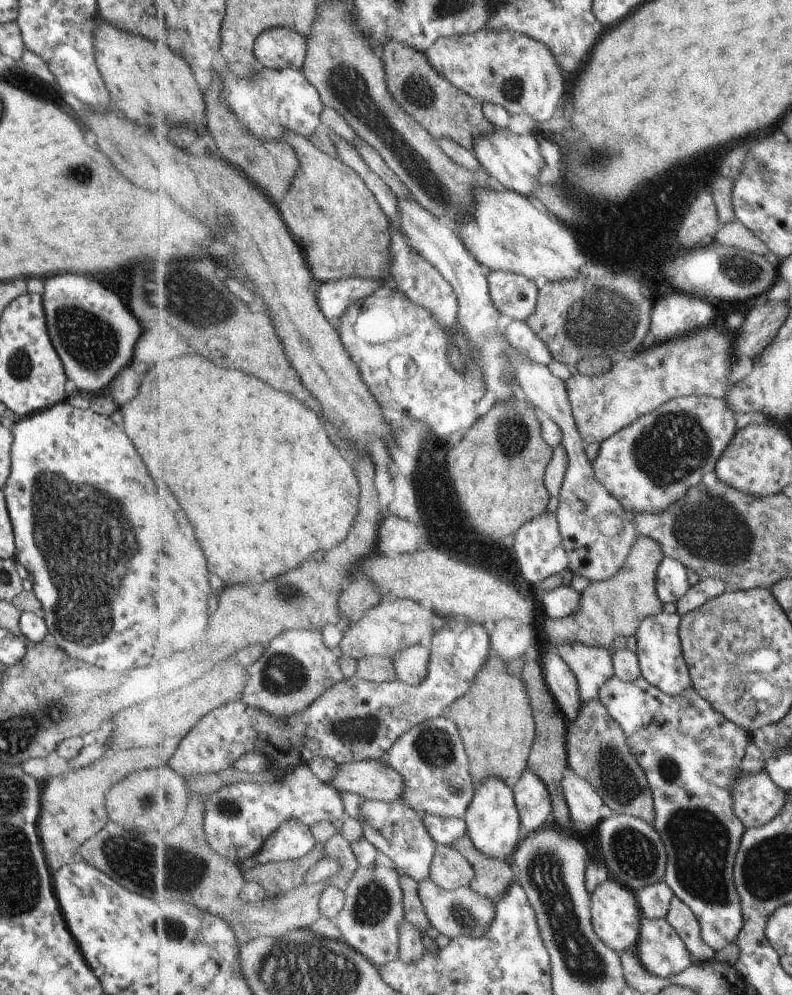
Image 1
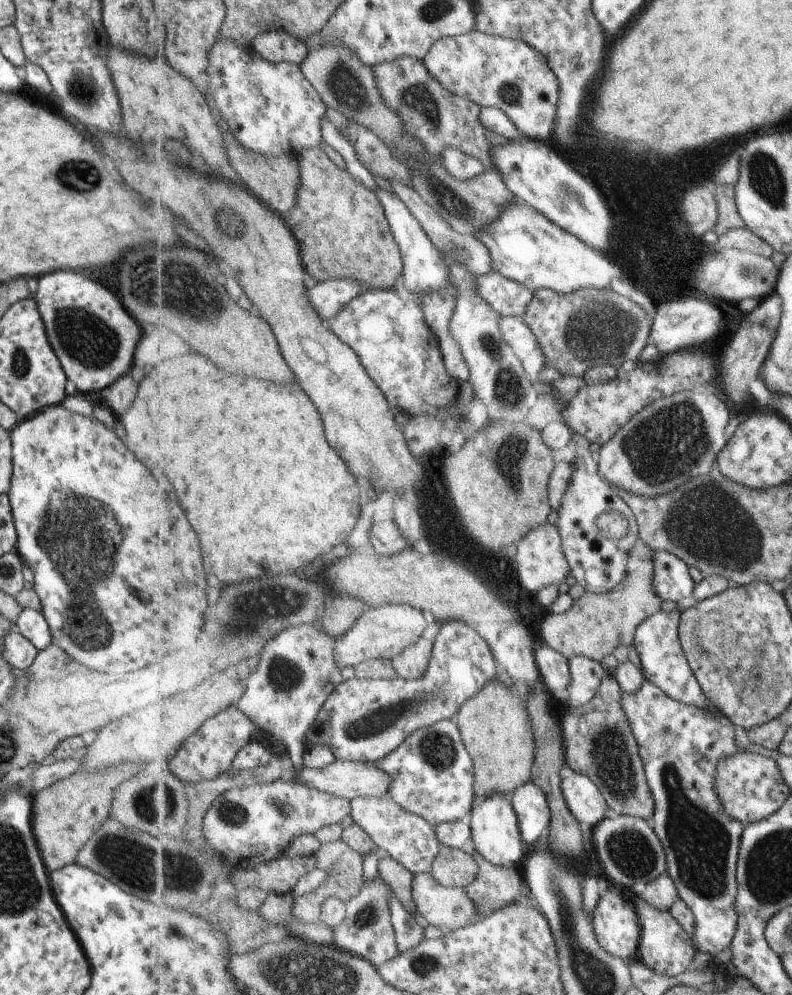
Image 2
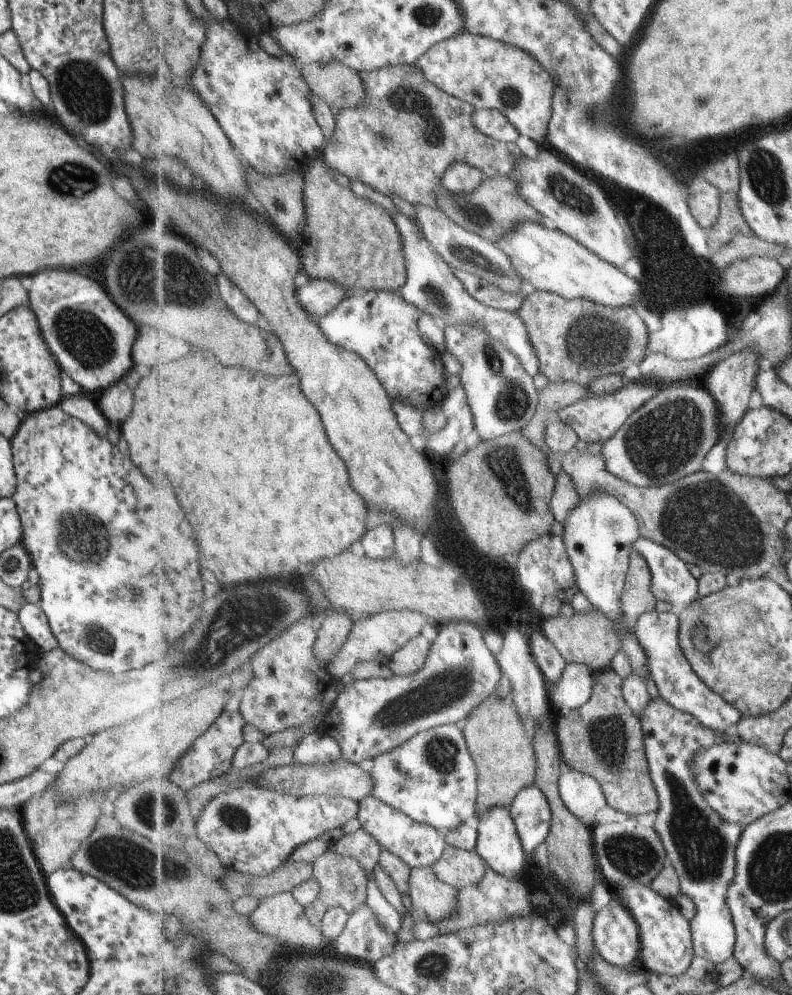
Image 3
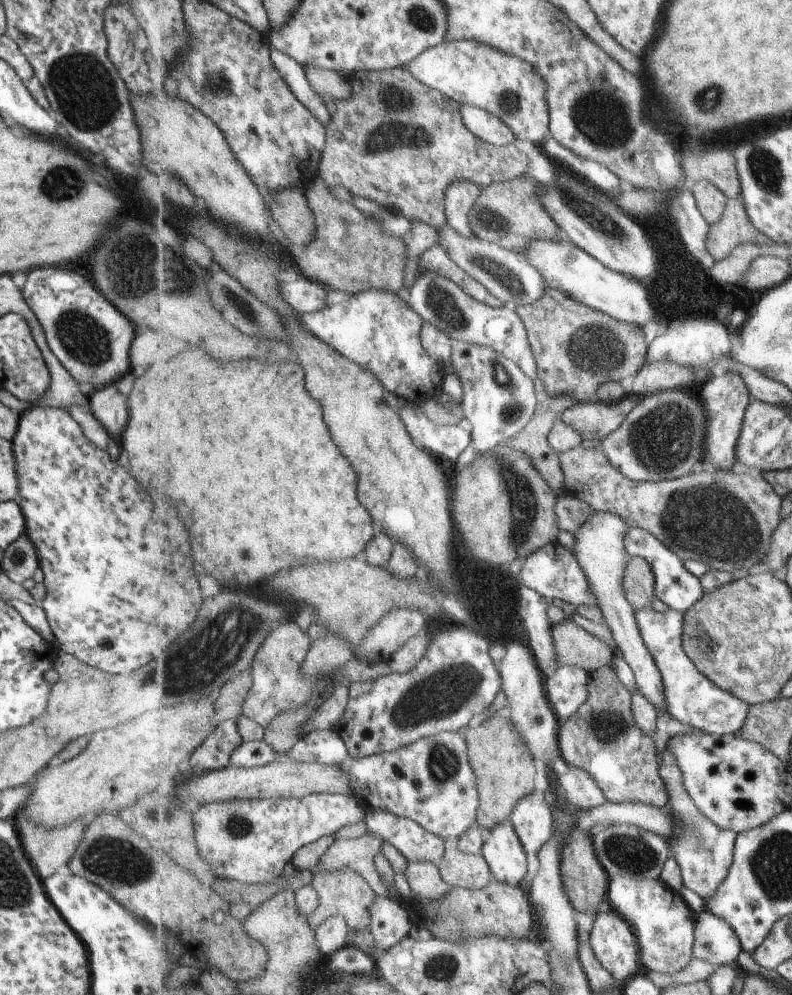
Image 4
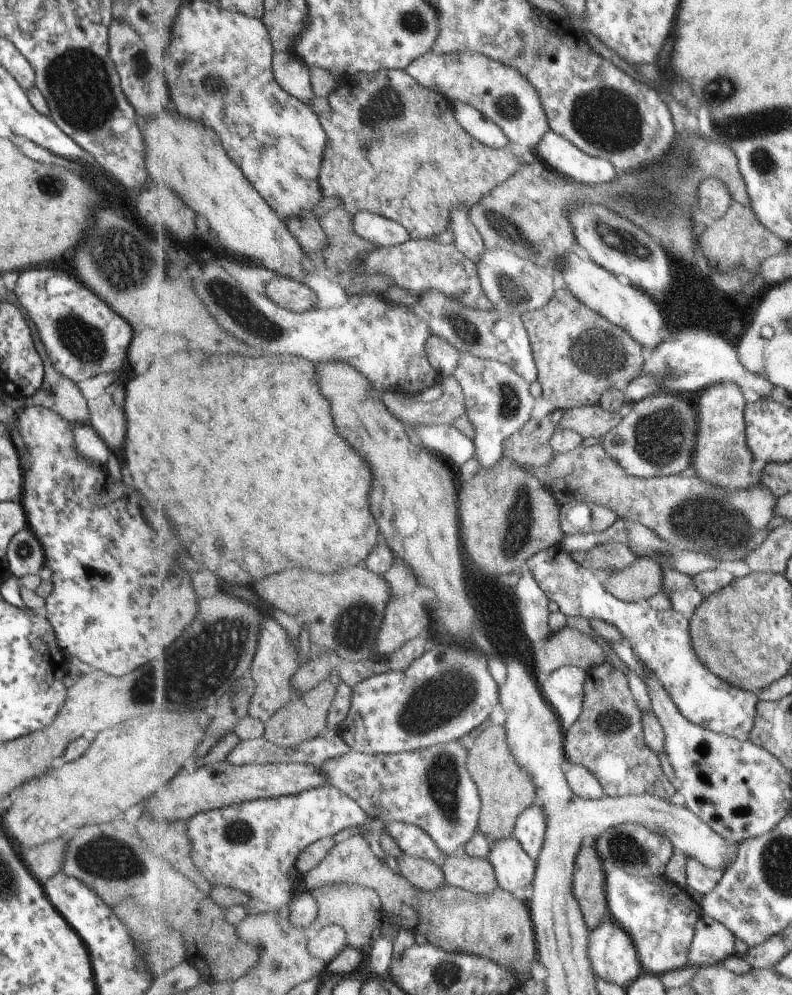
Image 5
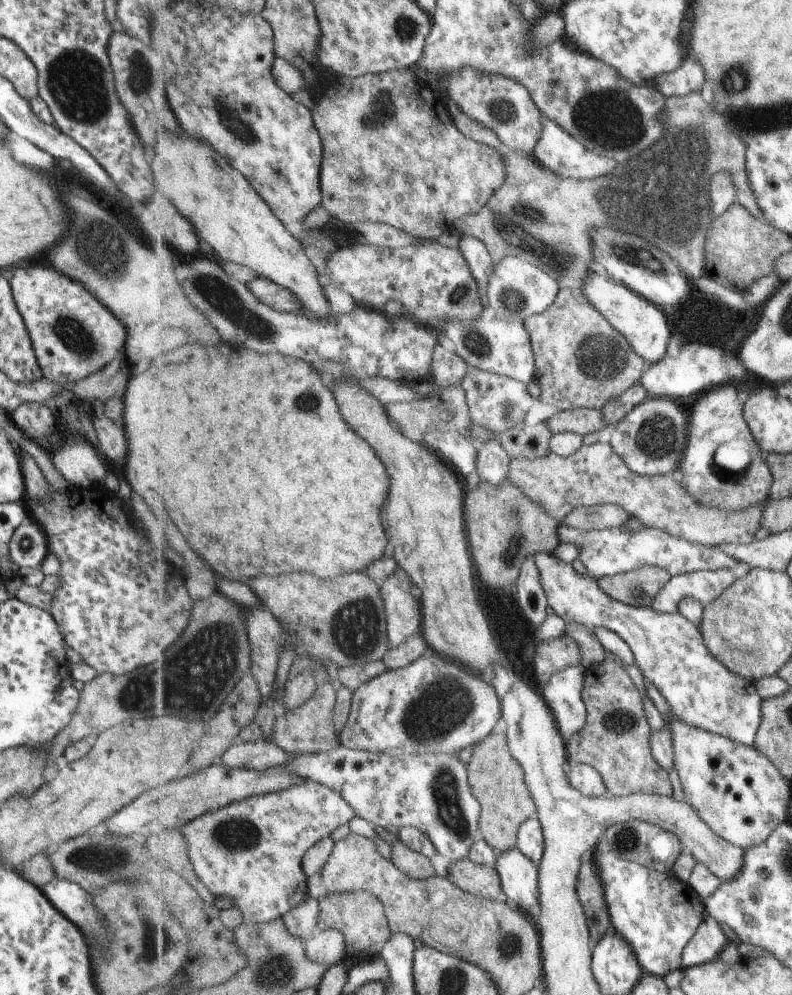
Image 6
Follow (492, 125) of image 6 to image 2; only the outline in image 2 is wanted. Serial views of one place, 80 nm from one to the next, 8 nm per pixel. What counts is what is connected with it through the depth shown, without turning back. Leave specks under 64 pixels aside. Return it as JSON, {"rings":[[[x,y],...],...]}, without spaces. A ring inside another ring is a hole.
{"rings":[[[475,28],[466,35],[438,40],[423,61],[453,94],[506,112],[525,137],[547,140],[554,134],[561,83],[547,57],[525,41],[485,34]]]}

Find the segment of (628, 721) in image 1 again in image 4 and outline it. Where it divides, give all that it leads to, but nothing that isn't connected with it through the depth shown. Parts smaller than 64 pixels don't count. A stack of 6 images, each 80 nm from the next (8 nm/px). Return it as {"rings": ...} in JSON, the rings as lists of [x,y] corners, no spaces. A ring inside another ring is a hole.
{"rings":[[[669,738],[658,762],[659,772],[670,798],[668,808],[674,818],[678,819],[678,826],[682,827],[682,833],[675,833],[675,838],[669,842],[671,855],[677,859],[681,867],[685,886],[697,893],[704,900],[706,907],[707,901],[718,893],[719,887],[730,873],[730,868],[734,864],[734,848],[739,834],[736,830],[721,828],[699,810],[684,783],[684,774],[676,756],[669,748]],[[704,909],[698,914],[694,938],[694,957],[711,963],[715,968],[735,963],[742,946],[731,923]]]}

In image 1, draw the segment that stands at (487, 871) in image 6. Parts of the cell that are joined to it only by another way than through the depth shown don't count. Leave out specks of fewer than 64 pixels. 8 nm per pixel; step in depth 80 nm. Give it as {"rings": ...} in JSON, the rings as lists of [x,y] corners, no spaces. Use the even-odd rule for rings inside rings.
{"rings":[[[438,845],[431,868],[431,879],[445,890],[469,887],[475,878],[473,865],[453,846]]]}

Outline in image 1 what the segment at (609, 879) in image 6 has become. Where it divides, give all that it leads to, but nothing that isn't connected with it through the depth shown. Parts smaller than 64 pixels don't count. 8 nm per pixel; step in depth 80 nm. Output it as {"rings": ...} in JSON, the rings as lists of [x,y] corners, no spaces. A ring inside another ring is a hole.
{"rings":[[[643,919],[636,951],[646,969],[658,977],[674,977],[694,962],[690,950],[666,919]]]}

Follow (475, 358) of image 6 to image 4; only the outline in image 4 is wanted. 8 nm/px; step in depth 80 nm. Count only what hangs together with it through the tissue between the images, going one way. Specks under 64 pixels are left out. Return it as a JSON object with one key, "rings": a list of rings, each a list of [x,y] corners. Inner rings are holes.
{"rings":[[[428,270],[417,272],[416,278],[408,293],[408,304],[418,311],[425,322],[429,321],[433,326],[447,333],[451,338],[463,339],[472,343],[493,347],[497,352],[514,360],[533,380],[538,378],[538,366],[534,357],[534,350],[528,337],[528,330],[517,309],[510,306],[492,307],[475,300],[464,288],[461,288],[449,277],[440,275],[437,271]]]}

